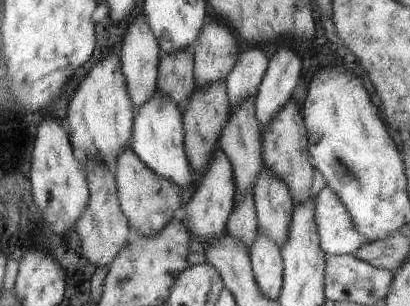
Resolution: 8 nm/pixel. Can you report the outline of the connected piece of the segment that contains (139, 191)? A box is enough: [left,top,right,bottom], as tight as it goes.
[113,147,184,237]

